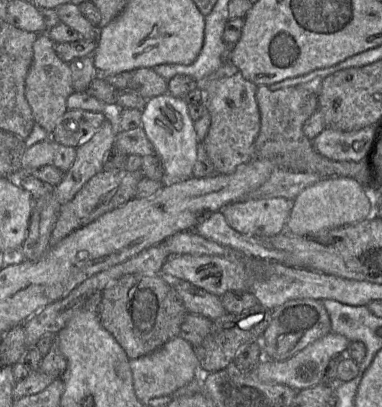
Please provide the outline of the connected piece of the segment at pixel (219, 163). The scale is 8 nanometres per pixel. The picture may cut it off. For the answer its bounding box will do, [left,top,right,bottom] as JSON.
[201,71,260,174]

